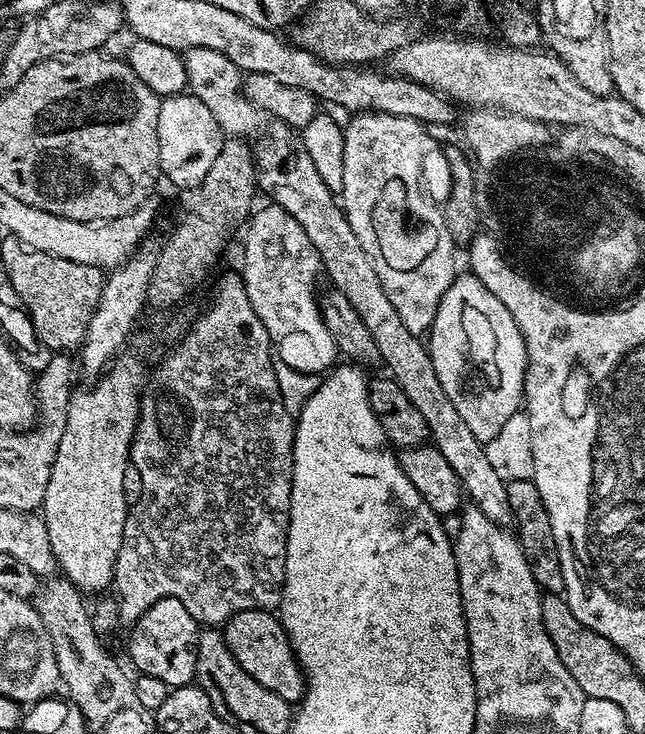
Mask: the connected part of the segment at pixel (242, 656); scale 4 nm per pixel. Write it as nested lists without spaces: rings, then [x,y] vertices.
[[[263,608],[242,610],[229,618],[222,631],[230,654],[234,654],[238,666],[242,666],[242,670],[246,670],[246,674],[250,674],[254,682],[266,686],[266,690],[278,694],[278,698],[283,700],[303,700],[306,691],[304,670],[296,658],[295,648],[288,641],[287,630],[271,611]]]

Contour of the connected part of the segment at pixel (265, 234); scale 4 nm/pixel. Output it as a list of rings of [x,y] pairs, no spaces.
[[[271,202],[265,205],[265,208],[257,207],[246,221],[248,233],[244,236],[244,268],[242,267],[246,298],[250,298],[250,306],[254,306],[254,314],[262,318],[262,326],[266,326],[266,334],[272,342],[279,363],[281,365],[284,363],[288,367],[285,369],[296,374],[327,373],[337,363],[338,349],[330,330],[326,330],[320,313],[316,275],[319,277],[322,269],[318,250],[314,250],[314,242],[306,238],[306,230],[302,230],[302,226],[298,226],[296,219],[290,218],[286,210]]]

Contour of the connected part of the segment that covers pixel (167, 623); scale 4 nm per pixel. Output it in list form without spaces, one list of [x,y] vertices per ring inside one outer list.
[[[159,600],[144,616],[131,625],[132,637],[128,640],[128,656],[137,673],[154,678],[169,689],[193,683],[196,674],[196,637],[198,625],[190,618],[190,610],[177,600]]]

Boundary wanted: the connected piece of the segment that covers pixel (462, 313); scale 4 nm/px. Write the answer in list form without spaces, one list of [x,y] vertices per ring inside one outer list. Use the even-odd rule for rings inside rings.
[[[457,275],[446,294],[442,294],[432,331],[426,336],[426,347],[446,398],[454,402],[454,410],[458,410],[474,438],[481,442],[494,438],[510,414],[521,411],[528,351],[510,310],[476,276]]]

